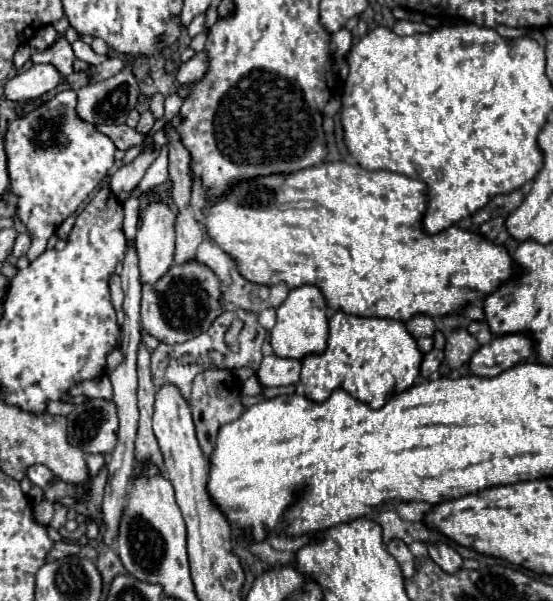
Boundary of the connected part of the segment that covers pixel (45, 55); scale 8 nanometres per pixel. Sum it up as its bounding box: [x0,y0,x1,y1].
[32,38,76,76]

